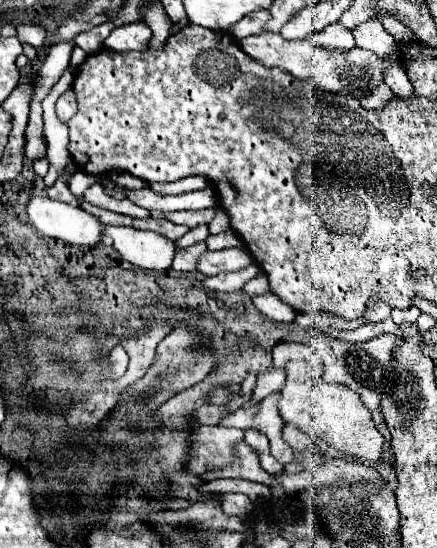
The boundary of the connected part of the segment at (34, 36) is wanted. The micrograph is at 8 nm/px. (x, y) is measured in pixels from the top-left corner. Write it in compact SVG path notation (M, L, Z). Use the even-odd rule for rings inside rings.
M17 25L17 37L21 39L21 43L29 43L39 51L47 37L47 31L41 25Z

